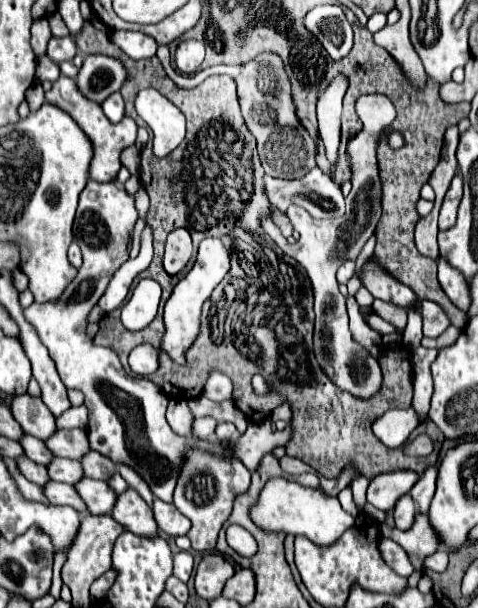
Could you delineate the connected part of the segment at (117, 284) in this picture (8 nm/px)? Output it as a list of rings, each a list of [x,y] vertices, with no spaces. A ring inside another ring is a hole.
[[[146,225],[144,233],[142,233],[142,247],[136,259],[128,259],[112,277],[106,293],[102,295],[102,299],[98,301],[98,307],[108,313],[114,311],[116,307],[120,307],[128,295],[128,287],[132,283],[132,279],[136,277],[136,273],[142,273],[152,261],[152,233],[150,227]]]

